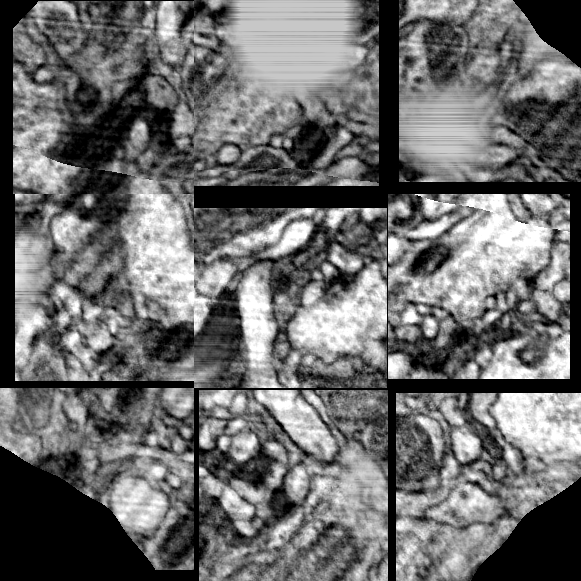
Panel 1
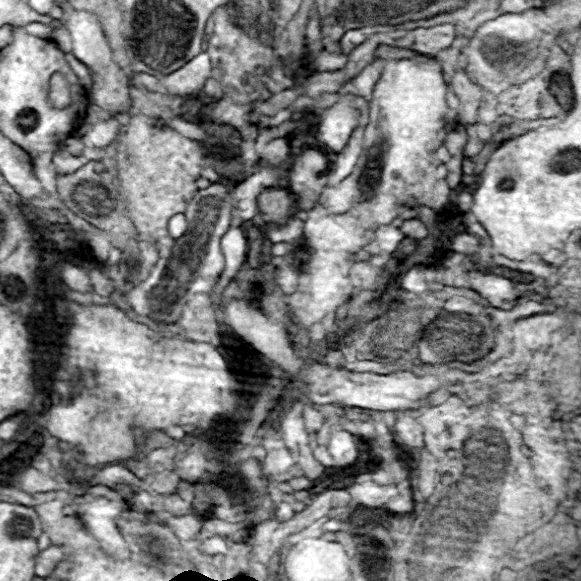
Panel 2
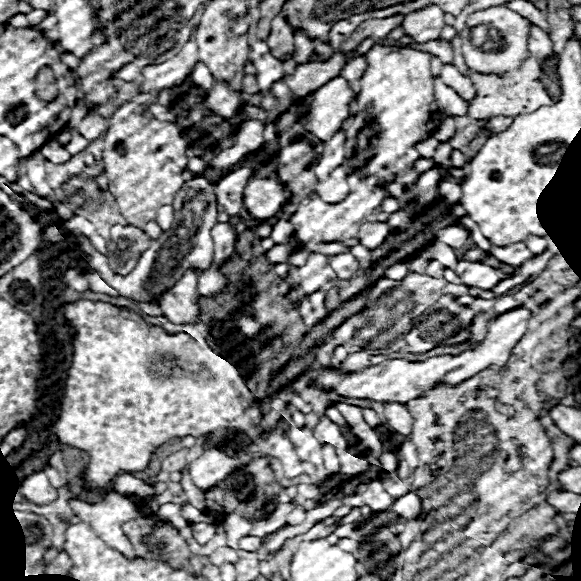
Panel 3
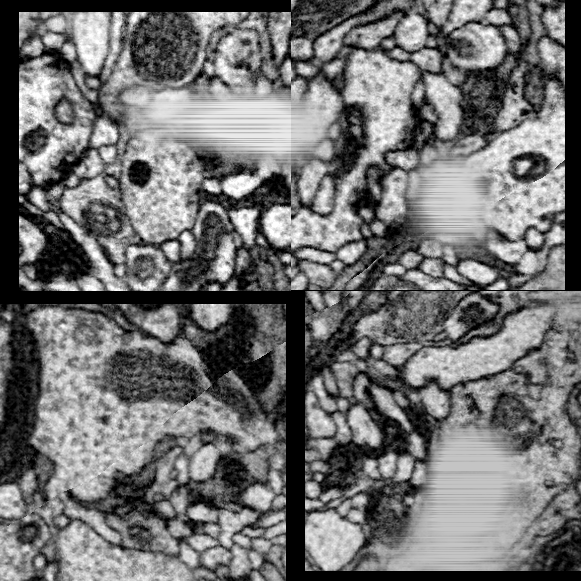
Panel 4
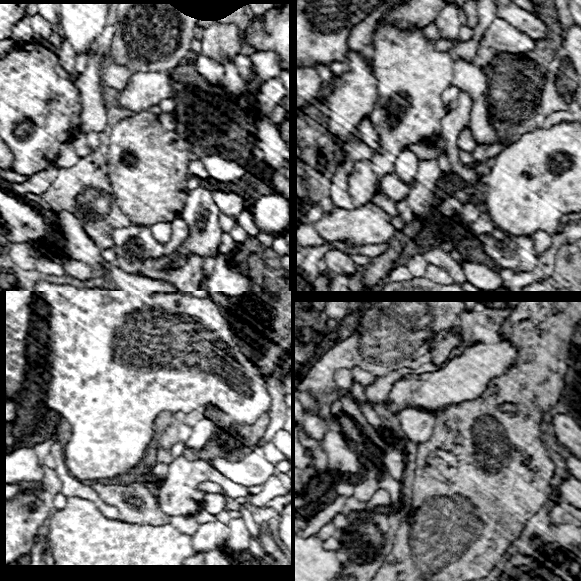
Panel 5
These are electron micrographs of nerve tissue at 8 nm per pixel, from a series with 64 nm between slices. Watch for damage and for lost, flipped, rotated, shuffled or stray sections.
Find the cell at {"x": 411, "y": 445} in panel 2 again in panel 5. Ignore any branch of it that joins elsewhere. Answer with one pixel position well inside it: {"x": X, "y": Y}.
{"x": 419, "y": 426}

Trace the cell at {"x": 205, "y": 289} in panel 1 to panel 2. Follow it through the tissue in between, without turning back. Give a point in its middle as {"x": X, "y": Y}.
{"x": 200, "y": 320}

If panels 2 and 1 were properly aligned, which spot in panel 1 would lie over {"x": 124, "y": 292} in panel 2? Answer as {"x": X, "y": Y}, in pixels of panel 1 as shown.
{"x": 164, "y": 174}

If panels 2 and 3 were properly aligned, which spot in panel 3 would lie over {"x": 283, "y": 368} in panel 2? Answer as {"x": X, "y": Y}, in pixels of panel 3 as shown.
{"x": 272, "y": 360}

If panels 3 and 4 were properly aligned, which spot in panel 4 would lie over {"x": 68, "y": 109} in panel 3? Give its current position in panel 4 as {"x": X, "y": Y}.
{"x": 87, "y": 135}

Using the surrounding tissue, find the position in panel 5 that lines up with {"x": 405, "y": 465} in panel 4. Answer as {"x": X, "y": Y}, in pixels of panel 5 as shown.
{"x": 384, "y": 493}

